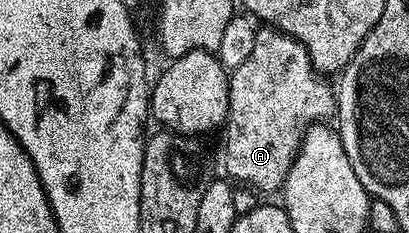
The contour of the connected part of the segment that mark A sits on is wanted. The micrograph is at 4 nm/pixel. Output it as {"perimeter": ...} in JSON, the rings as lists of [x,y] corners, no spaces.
{"perimeter":[[[265,25],[259,26],[256,33],[256,41],[252,44],[252,54],[244,61],[244,65],[240,65],[235,71],[229,72],[230,76],[230,108],[226,114],[226,121],[224,124],[224,132],[226,131],[226,171],[225,174],[231,180],[236,180],[239,184],[245,185],[248,188],[253,188],[258,193],[263,191],[277,192],[282,184],[286,181],[286,174],[289,173],[290,167],[294,164],[294,159],[298,156],[298,147],[302,144],[302,139],[306,135],[306,130],[309,127],[321,124],[323,121],[335,114],[336,111],[336,91],[333,86],[330,87],[325,78],[315,71],[312,61],[308,57],[308,53],[304,49],[304,45],[300,45],[298,41],[292,37],[288,37],[283,31],[276,30],[275,27],[268,27]]]}

